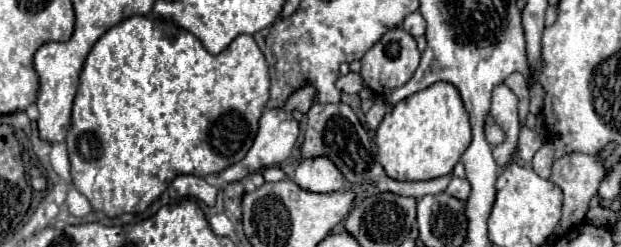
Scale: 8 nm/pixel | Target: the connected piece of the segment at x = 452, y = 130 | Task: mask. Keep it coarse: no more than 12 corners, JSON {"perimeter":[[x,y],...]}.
{"perimeter":[[457,88],[401,100],[377,128],[395,180],[451,174],[471,144]]}

